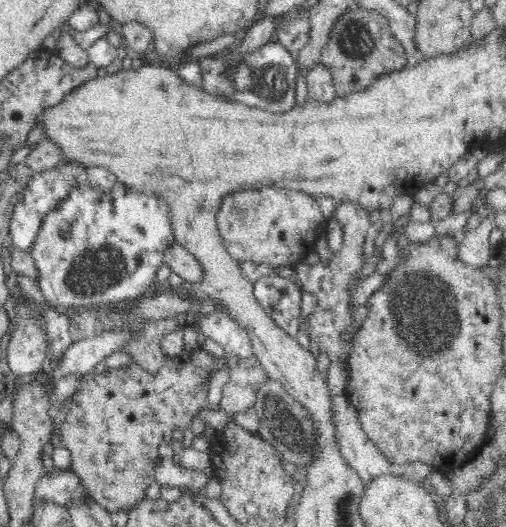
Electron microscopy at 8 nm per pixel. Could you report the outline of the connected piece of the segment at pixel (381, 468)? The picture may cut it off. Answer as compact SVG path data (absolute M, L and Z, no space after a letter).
M346 394L334 395L332 400L332 420L336 426L336 441L340 454L352 469L370 483L380 475L390 474L394 466L381 453L377 445L362 429L358 412L349 402Z

